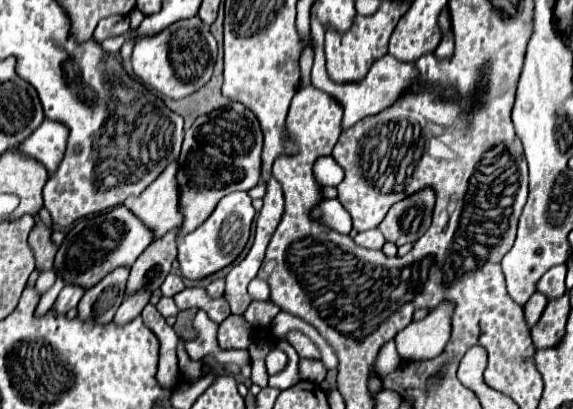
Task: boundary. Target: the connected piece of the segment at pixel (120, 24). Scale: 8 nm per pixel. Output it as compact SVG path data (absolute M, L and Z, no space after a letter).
M108 16L108 18L104 18L104 20L96 26L94 40L96 40L96 42L102 42L102 40L106 40L106 38L110 38L110 36L124 34L128 28L130 28L130 18L128 18L128 16Z

